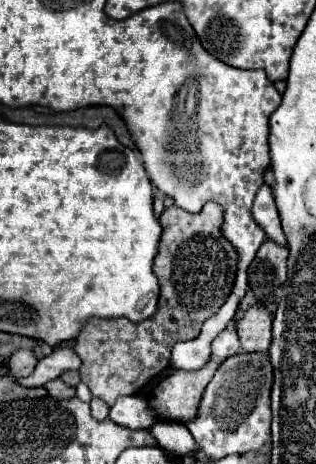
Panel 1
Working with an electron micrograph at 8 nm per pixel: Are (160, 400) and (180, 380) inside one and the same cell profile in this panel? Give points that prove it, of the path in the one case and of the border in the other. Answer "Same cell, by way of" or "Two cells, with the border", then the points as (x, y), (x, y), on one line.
Same cell, by way of (172, 391)

